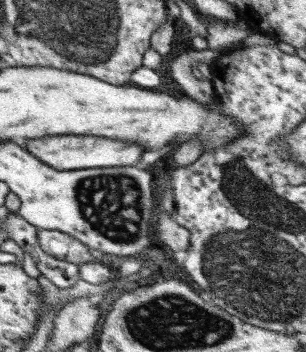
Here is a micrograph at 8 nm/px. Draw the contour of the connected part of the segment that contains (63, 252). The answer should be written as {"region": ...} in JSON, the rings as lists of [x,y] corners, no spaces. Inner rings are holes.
{"region":[[[39,230],[37,237],[41,249],[55,259],[68,261],[75,265],[96,261],[85,244],[66,233],[55,230]]]}

